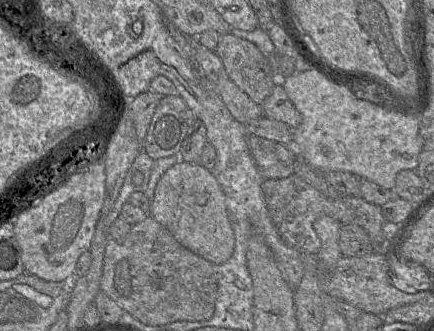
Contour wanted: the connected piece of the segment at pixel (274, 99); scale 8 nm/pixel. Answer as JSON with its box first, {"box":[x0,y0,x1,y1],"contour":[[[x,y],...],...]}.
{"box":[261,81,301,130],"contour":[[[279,81],[261,107],[263,116],[283,122],[293,130],[301,123],[301,114],[296,110]]]}

